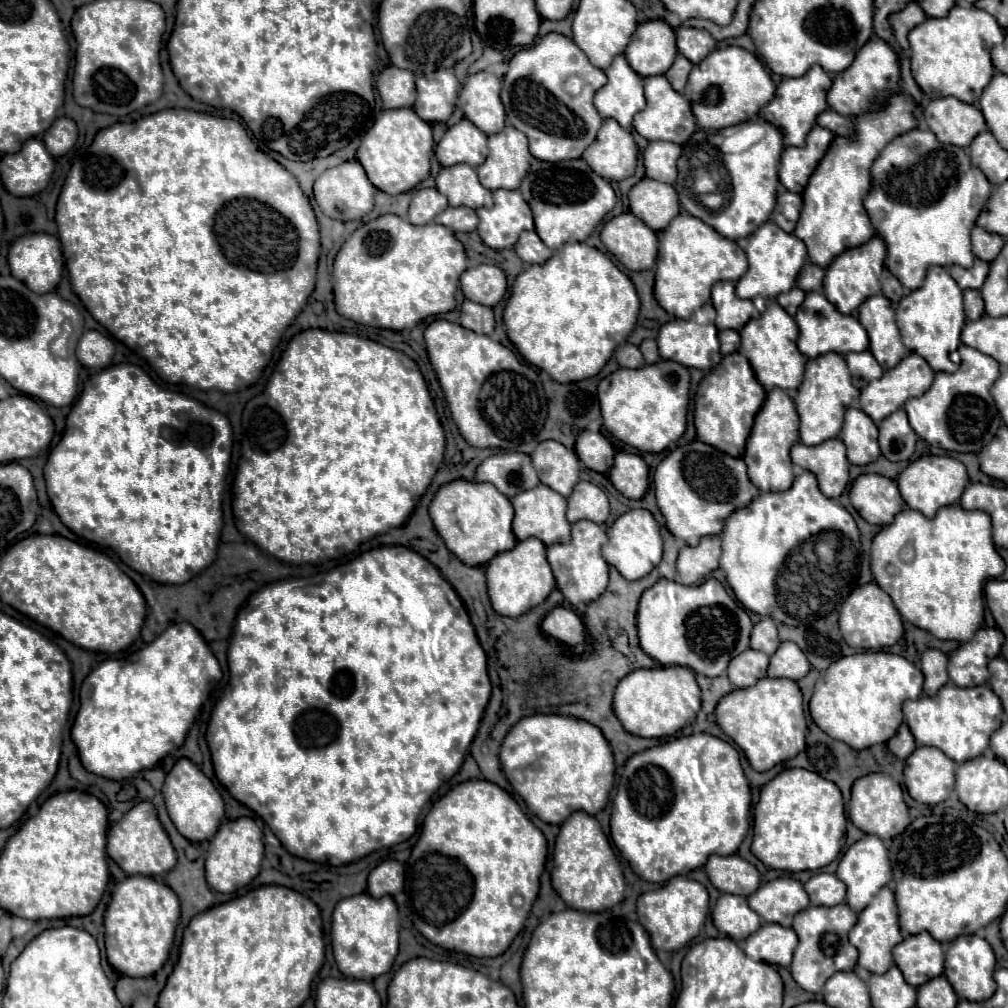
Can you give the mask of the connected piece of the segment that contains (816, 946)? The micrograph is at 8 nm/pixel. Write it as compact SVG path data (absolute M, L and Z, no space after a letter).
M841 903L837 907L811 905L805 911L795 915L793 931L797 931L799 945L797 945L797 951L793 955L793 963L789 969L795 983L801 989L809 993L819 993L825 981L829 979L829 975L833 975L833 971L851 971L855 967L857 949L847 939L849 927L853 927L853 923L857 923L857 913L853 913L847 903Z

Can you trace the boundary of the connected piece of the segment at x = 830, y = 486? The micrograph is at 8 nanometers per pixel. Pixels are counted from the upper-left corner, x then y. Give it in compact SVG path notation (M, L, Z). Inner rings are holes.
M837 437L827 439L815 447L795 443L791 447L791 461L815 473L819 487L827 497L839 497L849 483L849 461L845 457L845 445Z

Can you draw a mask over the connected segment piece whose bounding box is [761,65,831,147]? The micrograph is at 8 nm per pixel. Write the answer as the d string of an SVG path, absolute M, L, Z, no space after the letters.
M813 65L803 77L797 79L783 79L775 91L775 97L761 109L761 117L783 133L783 144L785 147L805 145L805 137L815 125L815 119L821 111L825 111L827 105L827 91L831 87L831 77L817 65Z

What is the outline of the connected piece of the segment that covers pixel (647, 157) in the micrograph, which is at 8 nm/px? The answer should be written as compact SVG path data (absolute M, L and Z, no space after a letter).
M651 141L643 151L645 173L651 179L663 183L675 183L677 159L681 157L681 145L671 141Z

